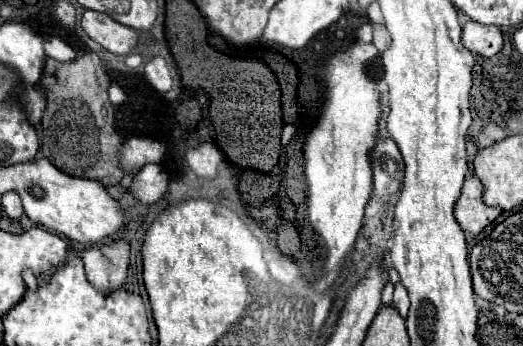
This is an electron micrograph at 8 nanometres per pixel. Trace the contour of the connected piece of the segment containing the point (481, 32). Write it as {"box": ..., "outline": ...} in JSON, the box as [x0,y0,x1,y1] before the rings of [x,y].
{"box":[461,24,503,56],"outline":[[[463,24],[461,32],[463,46],[477,56],[495,56],[503,48],[503,34],[495,26],[481,26],[481,24]]]}

